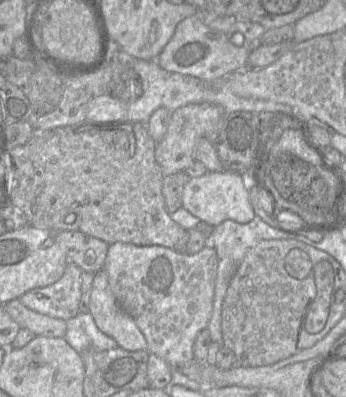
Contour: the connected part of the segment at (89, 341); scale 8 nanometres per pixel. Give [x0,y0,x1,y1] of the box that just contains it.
[64,313,118,353]

